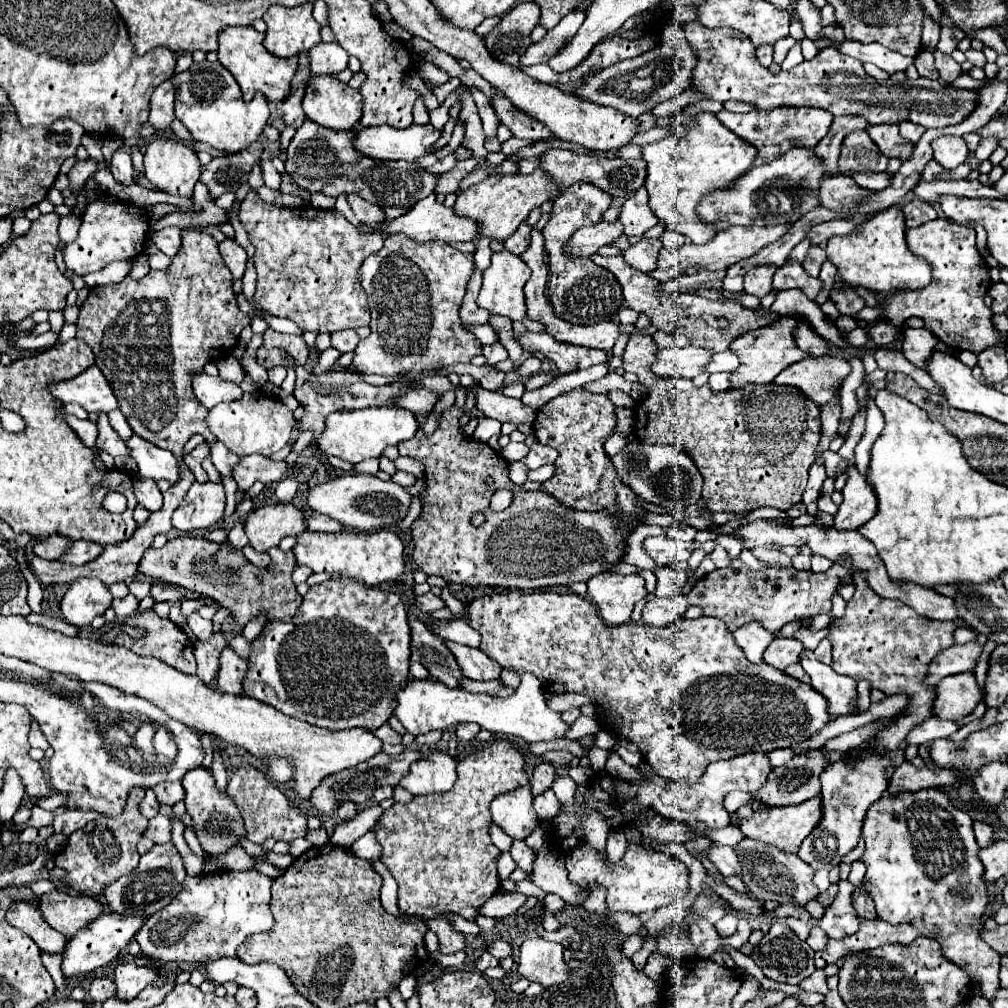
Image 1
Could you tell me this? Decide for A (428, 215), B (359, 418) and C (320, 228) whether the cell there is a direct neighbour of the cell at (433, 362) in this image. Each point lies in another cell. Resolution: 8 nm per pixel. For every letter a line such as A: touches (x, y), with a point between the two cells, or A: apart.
A: touches (414, 239)
B: apart
C: touches (360, 278)

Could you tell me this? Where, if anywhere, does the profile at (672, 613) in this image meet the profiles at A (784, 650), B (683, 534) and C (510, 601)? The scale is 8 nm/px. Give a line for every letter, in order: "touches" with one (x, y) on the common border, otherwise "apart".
A: apart
B: apart
C: touches (662, 626)

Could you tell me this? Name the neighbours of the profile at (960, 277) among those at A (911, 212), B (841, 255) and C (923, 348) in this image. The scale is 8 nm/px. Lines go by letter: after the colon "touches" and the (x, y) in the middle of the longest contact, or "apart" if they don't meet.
A: touches (922, 224)
B: touches (917, 255)
C: touches (931, 333)

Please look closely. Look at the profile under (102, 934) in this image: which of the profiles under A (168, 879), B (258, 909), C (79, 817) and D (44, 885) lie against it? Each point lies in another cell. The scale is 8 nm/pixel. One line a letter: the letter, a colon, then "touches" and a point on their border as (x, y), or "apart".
A: touches (126, 915)
B: touches (139, 928)
C: apart
D: apart

